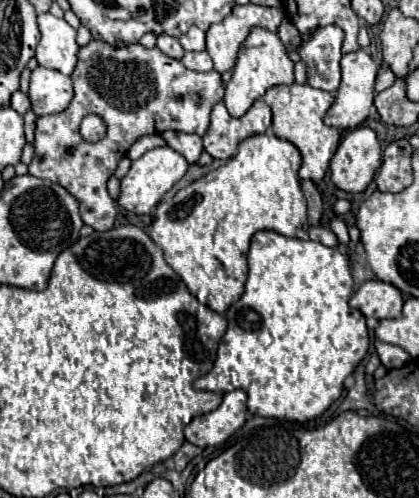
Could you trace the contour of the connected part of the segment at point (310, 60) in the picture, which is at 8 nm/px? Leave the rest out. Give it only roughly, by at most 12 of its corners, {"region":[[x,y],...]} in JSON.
{"region":[[322,27],[298,47],[308,85],[336,93],[344,33]]}

